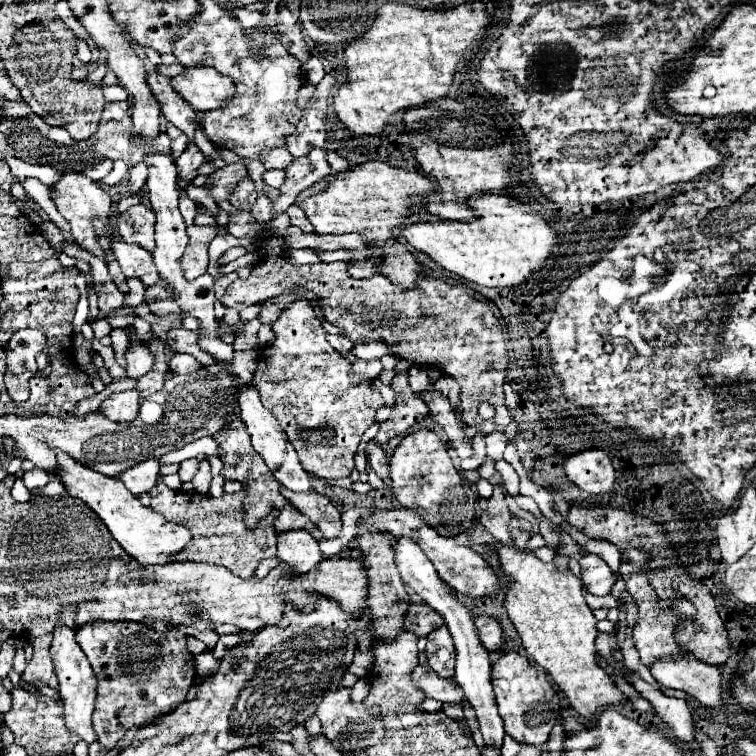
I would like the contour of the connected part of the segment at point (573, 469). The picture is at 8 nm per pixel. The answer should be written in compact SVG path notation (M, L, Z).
M586 449L572 455L564 463L564 473L582 491L592 495L610 491L616 481L616 471L612 467L612 461L602 449Z

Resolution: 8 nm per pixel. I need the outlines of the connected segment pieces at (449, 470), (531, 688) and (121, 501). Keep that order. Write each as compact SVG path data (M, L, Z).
M418 429L402 437L390 457L390 479L396 499L404 507L420 513L432 527L440 523L448 525L452 521L458 523L462 519L474 519L478 493L474 491L474 485L454 467L446 445L430 429Z
M506 653L492 665L492 685L506 733L516 741L542 747L548 741L548 735L556 723L560 709L558 695L552 683L548 681L546 671L542 671L542 667L534 665L522 655Z
M58 451L58 469L60 469L58 475L66 485L68 493L72 497L82 499L106 523L112 537L120 543L120 547L140 565L146 567L146 565L172 563L174 555L178 555L190 543L192 535L186 527L170 523L160 513L152 511L150 507L144 507L134 493L126 491L126 485L122 485L120 479L96 473L62 451Z

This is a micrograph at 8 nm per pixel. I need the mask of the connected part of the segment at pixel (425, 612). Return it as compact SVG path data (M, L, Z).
M410 603L404 627L408 631L412 631L416 637L424 637L432 629L440 627L442 623L444 623L442 615L438 615L430 605L426 605L426 603Z

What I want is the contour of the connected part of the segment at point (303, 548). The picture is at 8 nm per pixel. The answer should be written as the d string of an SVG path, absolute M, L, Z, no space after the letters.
M298 529L298 531L286 531L278 535L278 553L276 557L284 563L290 563L292 567L292 575L302 575L312 571L314 567L318 567L318 563L322 561L322 551L318 547L318 541L310 535L310 531L306 529Z

